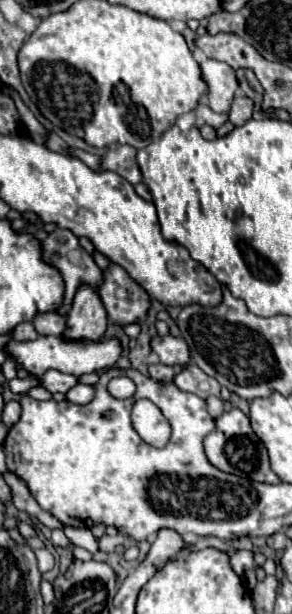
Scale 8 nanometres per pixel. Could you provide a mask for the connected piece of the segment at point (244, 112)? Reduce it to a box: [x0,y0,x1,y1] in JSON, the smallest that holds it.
[228,95,252,127]

